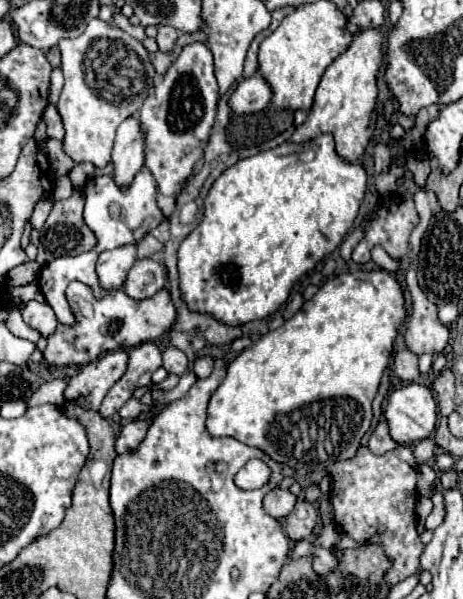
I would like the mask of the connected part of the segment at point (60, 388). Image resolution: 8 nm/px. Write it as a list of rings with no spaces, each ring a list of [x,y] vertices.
[[[53,379],[45,385],[41,385],[29,399],[29,407],[43,405],[43,403],[53,403],[53,405],[63,405],[67,399],[63,399],[63,391],[67,389],[65,379]]]

